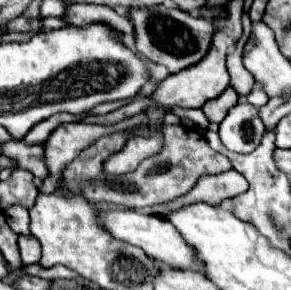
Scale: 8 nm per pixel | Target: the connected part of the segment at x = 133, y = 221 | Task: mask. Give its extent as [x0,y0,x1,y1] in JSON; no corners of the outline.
[100,208,204,274]

